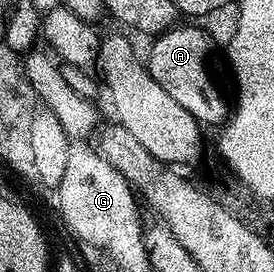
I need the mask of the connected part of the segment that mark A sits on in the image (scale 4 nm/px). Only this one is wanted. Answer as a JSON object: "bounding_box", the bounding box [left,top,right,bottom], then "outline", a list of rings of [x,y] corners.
{"bounding_box":[147,23,227,127],"outline":[[[196,23],[185,24],[189,25],[178,24],[166,33],[158,33],[152,38],[153,46],[149,49],[149,57],[147,56],[147,68],[155,83],[159,83],[159,87],[163,87],[167,95],[177,100],[179,107],[191,111],[198,123],[217,127],[226,120],[227,109],[225,113],[225,97],[221,94],[216,79],[209,74],[209,56],[215,50],[215,44],[207,31]]]}

